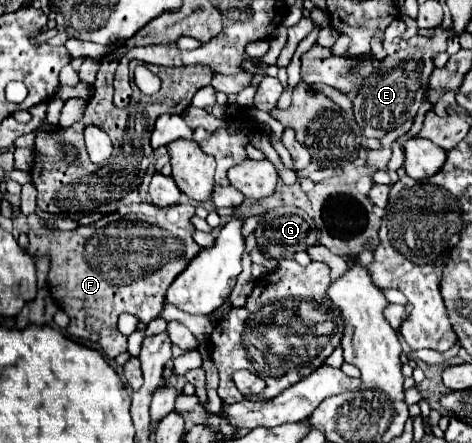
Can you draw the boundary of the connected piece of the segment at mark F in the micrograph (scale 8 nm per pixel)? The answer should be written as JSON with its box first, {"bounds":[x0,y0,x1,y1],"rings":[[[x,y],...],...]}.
{"bounds":[26,203,200,359],"rings":[[[140,203],[122,205],[118,211],[74,231],[30,231],[26,251],[34,257],[50,257],[48,287],[58,307],[70,317],[66,331],[98,343],[110,359],[124,353],[128,337],[118,331],[118,317],[132,313],[140,323],[160,317],[168,285],[200,251],[192,239],[192,215],[192,205],[156,207]]]}

